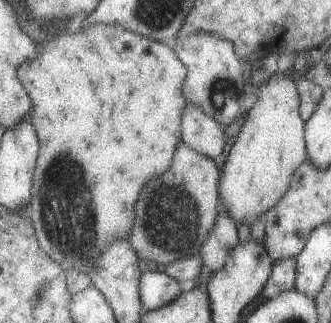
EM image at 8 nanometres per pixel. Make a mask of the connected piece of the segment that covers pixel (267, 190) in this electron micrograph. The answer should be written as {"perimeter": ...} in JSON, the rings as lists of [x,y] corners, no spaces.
{"perimeter":[[[275,73],[278,76],[278,79],[269,78],[267,82],[265,82],[262,86],[256,89],[256,103],[254,103],[254,107],[248,111],[247,117],[244,121],[244,125],[242,125],[238,136],[236,137],[236,141],[233,143],[229,157],[226,161],[226,165],[222,170],[222,179],[219,183],[219,194],[221,199],[221,207],[222,209],[226,209],[229,216],[238,224],[238,223],[245,223],[248,226],[252,225],[254,221],[263,221],[265,213],[272,209],[283,197],[286,195],[286,192],[290,189],[292,176],[294,172],[306,161],[309,159],[309,155],[307,152],[307,141],[305,140],[305,128],[306,128],[306,121],[302,117],[301,113],[301,95],[299,92],[299,86],[297,85],[296,78],[290,78],[286,73],[280,74]]]}

